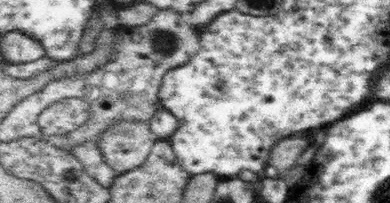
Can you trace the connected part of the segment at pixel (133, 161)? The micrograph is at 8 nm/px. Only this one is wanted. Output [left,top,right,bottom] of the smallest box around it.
[99,120,159,174]

